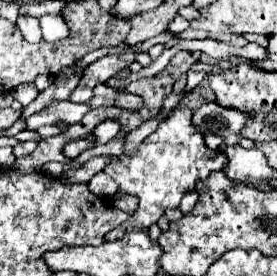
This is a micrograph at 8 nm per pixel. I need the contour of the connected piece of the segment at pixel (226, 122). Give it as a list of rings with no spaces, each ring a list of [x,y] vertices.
[[[217,101],[205,103],[193,113],[193,125],[205,137],[205,145],[215,151],[221,145],[237,145],[241,141],[241,129],[249,119],[249,113],[221,107]]]

